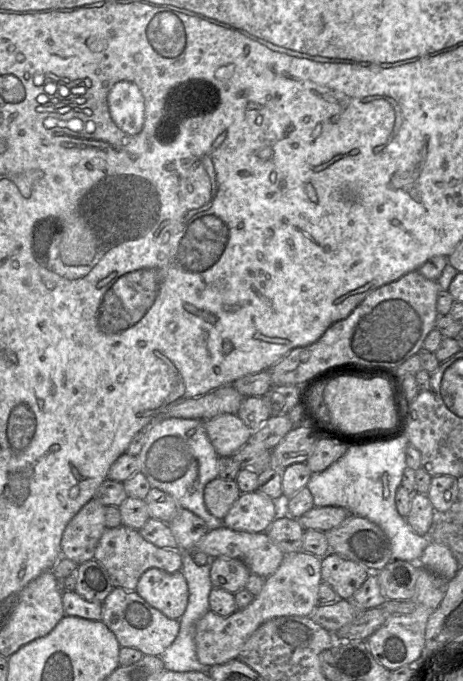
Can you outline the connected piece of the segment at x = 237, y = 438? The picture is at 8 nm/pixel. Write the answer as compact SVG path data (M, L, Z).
M226 413L206 420L207 435L219 457L231 457L250 439L252 430L237 413Z

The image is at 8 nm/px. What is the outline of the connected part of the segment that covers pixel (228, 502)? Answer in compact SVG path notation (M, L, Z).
M217 477L205 486L204 502L213 516L224 520L241 494L235 480L224 480Z

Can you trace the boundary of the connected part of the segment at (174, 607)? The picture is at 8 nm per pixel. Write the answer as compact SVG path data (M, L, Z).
M158 568L148 569L140 577L136 592L152 607L170 619L180 620L188 605L188 583L182 571L168 573Z

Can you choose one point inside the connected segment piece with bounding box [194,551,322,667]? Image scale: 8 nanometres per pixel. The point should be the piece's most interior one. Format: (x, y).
(293, 590)

